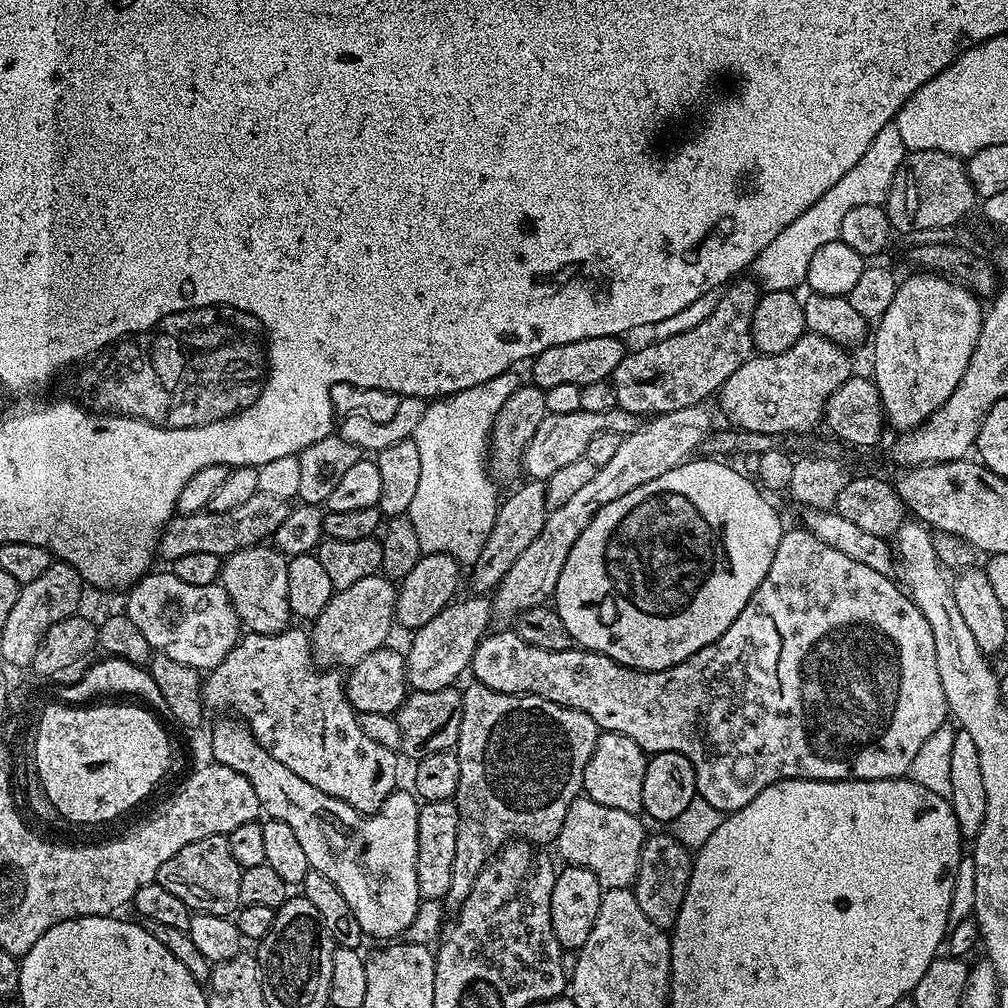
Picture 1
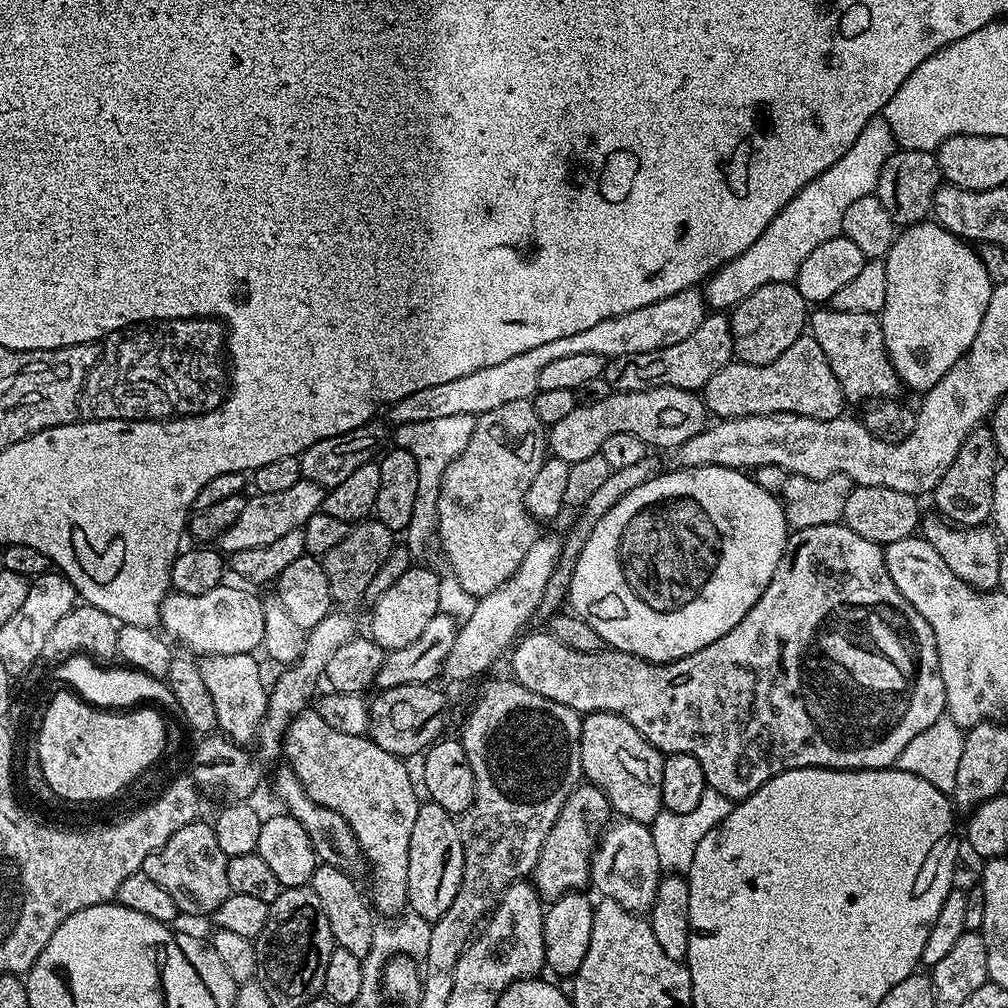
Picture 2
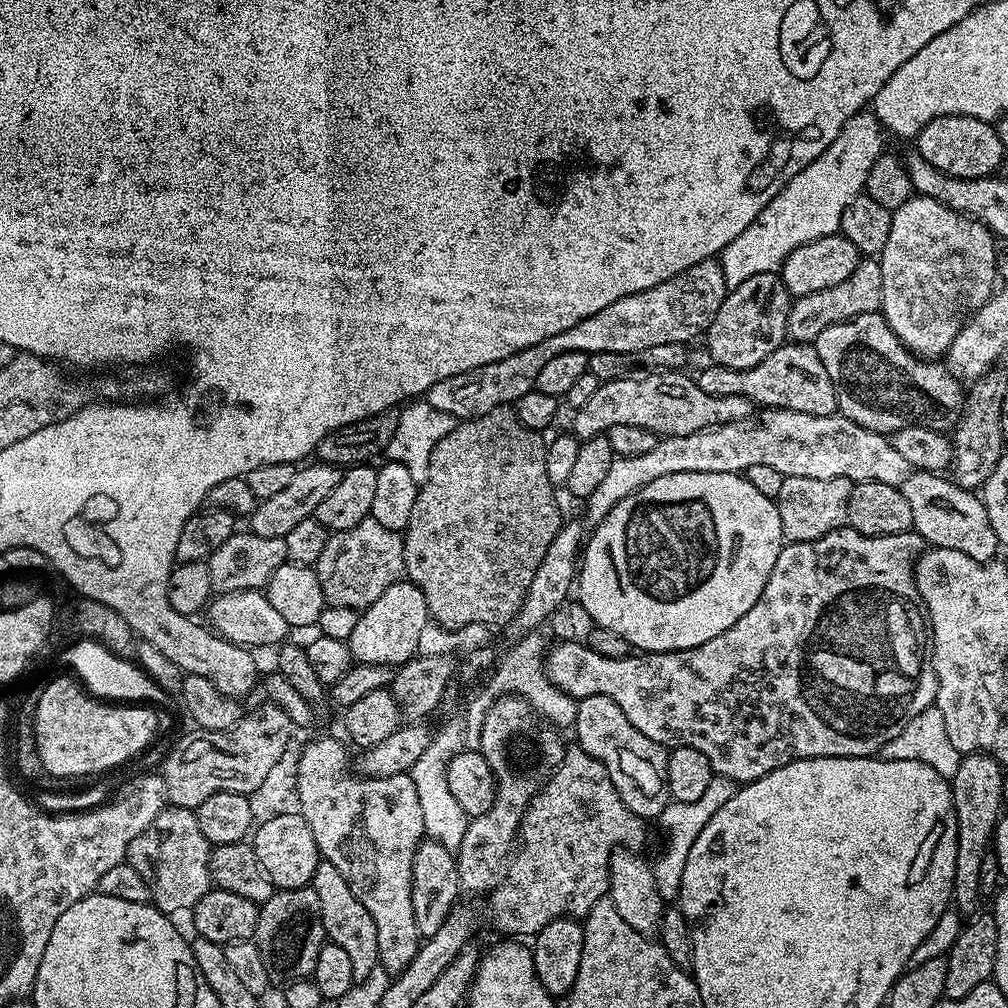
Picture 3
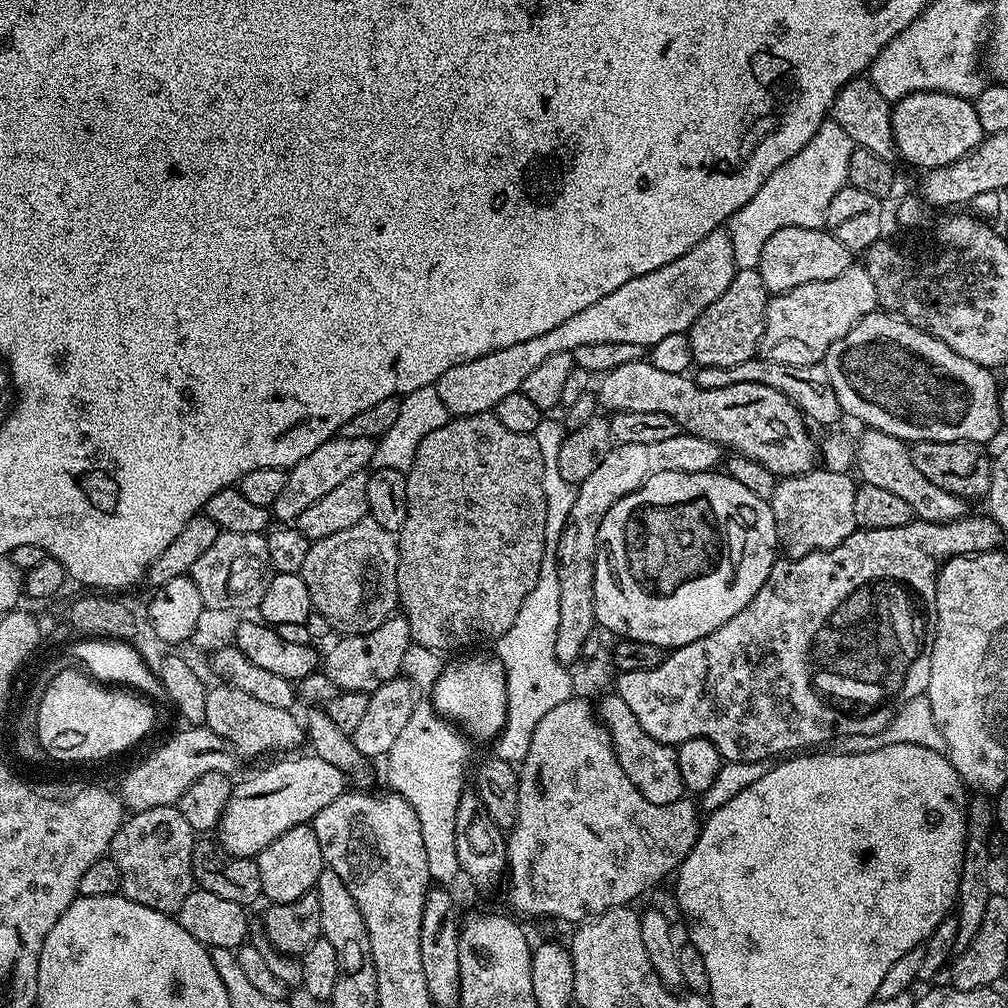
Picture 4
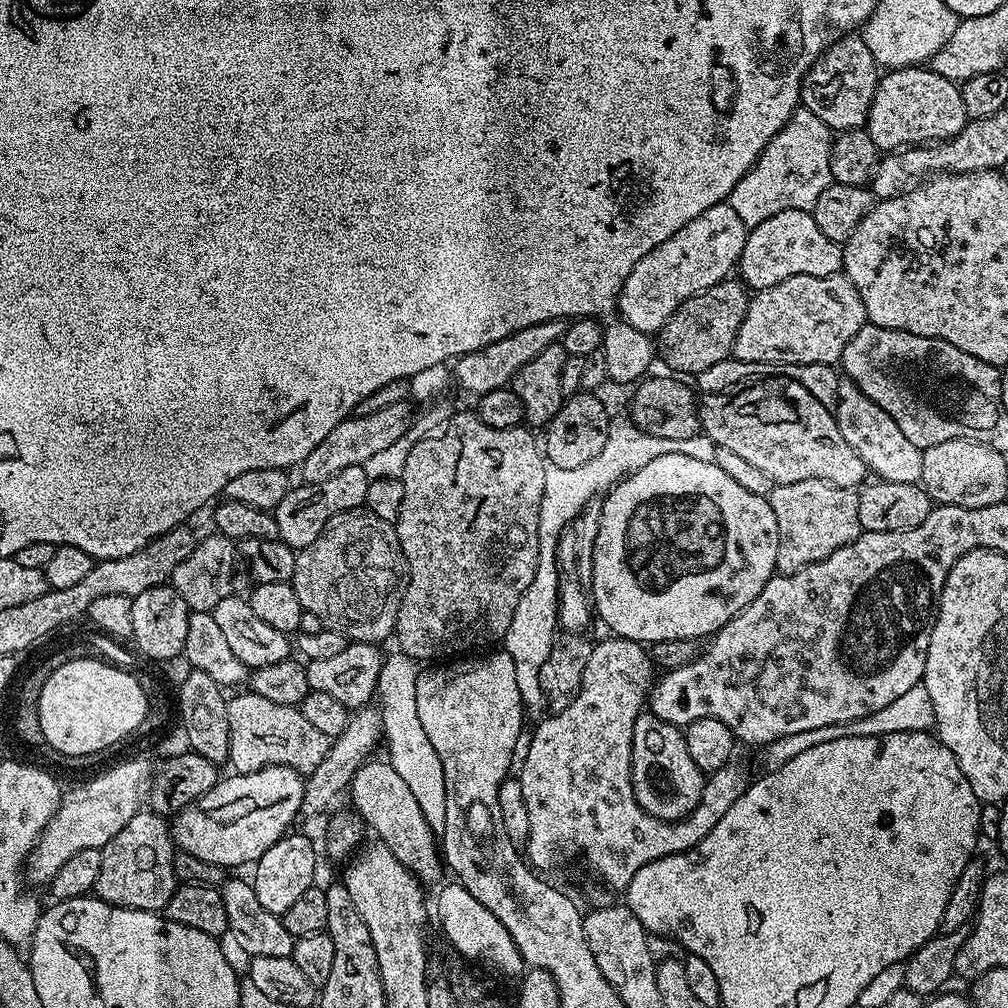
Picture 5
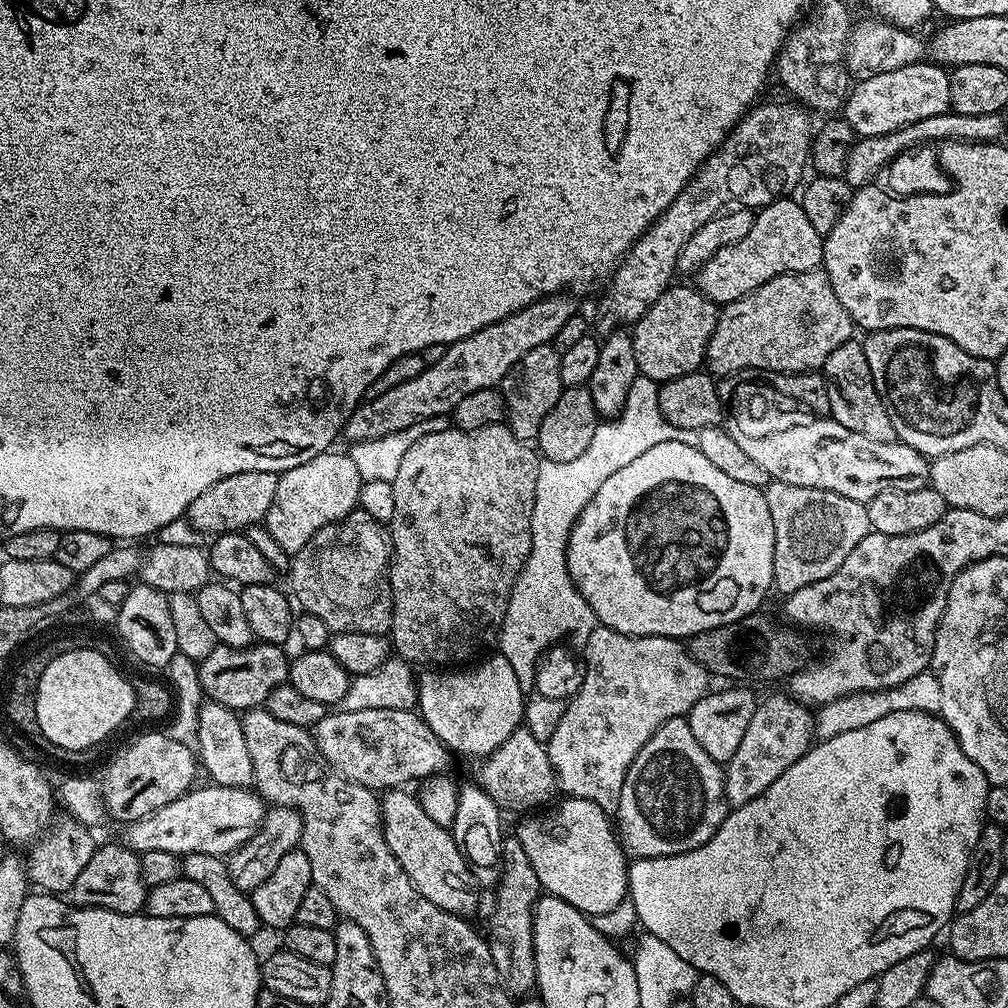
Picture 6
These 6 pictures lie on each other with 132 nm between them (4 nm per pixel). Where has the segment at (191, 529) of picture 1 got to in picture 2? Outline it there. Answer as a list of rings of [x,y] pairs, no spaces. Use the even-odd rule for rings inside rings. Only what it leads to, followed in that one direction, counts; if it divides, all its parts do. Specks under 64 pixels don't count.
[[[301,479],[290,486],[290,490],[281,490],[279,494],[249,495],[244,501],[242,514],[238,514],[238,522],[221,534],[218,548],[221,553],[231,554],[238,550],[252,550],[270,546],[270,542],[278,542],[282,534],[301,531],[304,523],[324,507],[325,489],[314,482]]]

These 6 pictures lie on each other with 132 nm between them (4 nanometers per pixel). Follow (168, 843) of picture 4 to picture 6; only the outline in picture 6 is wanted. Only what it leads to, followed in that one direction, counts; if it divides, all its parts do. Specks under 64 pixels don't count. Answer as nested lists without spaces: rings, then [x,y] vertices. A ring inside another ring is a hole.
[[[122,842],[101,843],[74,881],[74,886],[70,889],[70,900],[77,908],[101,908],[134,916],[144,912],[148,890],[149,887],[142,878],[142,866],[137,853],[131,852]]]

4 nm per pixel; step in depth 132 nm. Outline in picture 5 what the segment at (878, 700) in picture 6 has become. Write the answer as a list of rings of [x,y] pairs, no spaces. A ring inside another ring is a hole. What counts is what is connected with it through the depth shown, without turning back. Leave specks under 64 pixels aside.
[[[923,682],[910,686],[906,694],[894,698],[890,706],[882,706],[882,710],[874,710],[874,714],[866,714],[854,722],[835,724],[834,726],[818,726],[818,730],[802,730],[802,734],[790,734],[778,738],[774,742],[763,745],[760,756],[761,769],[764,772],[778,770],[778,766],[786,766],[790,758],[798,758],[805,750],[811,750],[814,746],[822,746],[822,742],[834,742],[834,738],[846,738],[847,736],[885,736],[895,732],[932,732],[936,727],[934,718],[934,702],[930,702],[930,694]]]

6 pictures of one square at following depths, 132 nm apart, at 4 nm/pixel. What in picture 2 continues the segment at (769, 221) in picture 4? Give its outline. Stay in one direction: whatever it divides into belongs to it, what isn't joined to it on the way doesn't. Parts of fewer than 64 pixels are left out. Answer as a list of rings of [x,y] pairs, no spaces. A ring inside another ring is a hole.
[[[875,116],[863,127],[862,133],[855,139],[854,145],[838,160],[834,165],[823,171],[818,178],[814,178],[802,191],[786,205],[779,214],[758,234],[758,242],[750,246],[742,254],[738,254],[734,259],[729,260],[723,268],[719,269],[707,281],[706,284],[706,304],[712,310],[731,310],[737,304],[741,304],[746,297],[754,294],[767,284],[791,284],[795,281],[798,270],[802,262],[806,262],[806,257],[813,250],[818,250],[822,242],[830,242],[830,238],[839,236],[842,233],[842,217],[846,215],[846,209],[851,203],[859,198],[871,195],[877,186],[878,175],[881,174],[882,167],[897,149],[896,140],[893,138],[893,128],[884,116]]]

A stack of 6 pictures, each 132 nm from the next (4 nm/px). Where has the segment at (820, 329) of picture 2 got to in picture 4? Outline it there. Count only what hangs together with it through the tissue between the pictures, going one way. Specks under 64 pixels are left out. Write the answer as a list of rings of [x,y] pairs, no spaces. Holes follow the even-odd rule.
[[[877,310],[871,312],[854,330],[850,330],[830,350],[824,355],[822,361],[826,374],[830,374],[830,386],[834,386],[834,394],[838,394],[841,413],[845,417],[853,416],[856,420],[861,420],[864,426],[876,428],[879,432],[890,434],[894,438],[905,442],[915,442],[917,440],[929,440],[930,442],[958,442],[959,440],[969,440],[972,444],[987,445],[988,440],[992,440],[1000,432],[1002,421],[1000,418],[1000,389],[1001,385],[996,384],[997,373],[991,368],[978,366],[978,362],[970,362],[970,358],[962,358],[962,354],[954,354],[946,342],[934,338],[928,332],[923,332],[921,328],[916,328],[903,318],[897,318],[891,311]]]

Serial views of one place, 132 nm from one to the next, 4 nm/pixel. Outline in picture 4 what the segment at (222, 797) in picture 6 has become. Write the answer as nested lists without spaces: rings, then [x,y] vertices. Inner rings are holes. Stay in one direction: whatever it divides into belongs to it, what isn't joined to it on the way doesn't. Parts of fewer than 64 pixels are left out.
[[[314,754],[300,756],[297,760],[280,758],[277,764],[253,774],[249,780],[235,785],[230,802],[218,825],[218,843],[230,856],[259,856],[270,842],[294,826],[311,825],[323,808],[346,791],[346,777],[338,766],[330,766]]]

